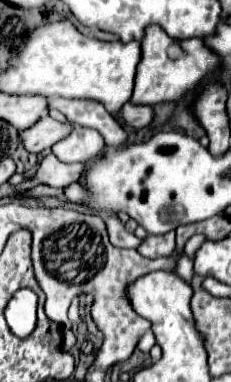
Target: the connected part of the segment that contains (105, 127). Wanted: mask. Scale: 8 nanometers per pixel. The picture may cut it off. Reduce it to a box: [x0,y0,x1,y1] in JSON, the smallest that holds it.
[49,98,127,146]

